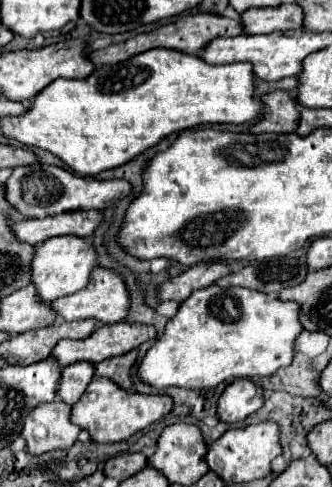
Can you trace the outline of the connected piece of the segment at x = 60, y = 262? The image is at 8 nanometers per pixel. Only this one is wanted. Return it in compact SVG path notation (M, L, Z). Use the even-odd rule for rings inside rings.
M52 237L42 245L36 245L36 255L32 261L32 283L38 291L38 297L44 303L56 301L58 297L66 297L86 287L90 281L90 273L98 265L98 253L94 243L82 237Z

